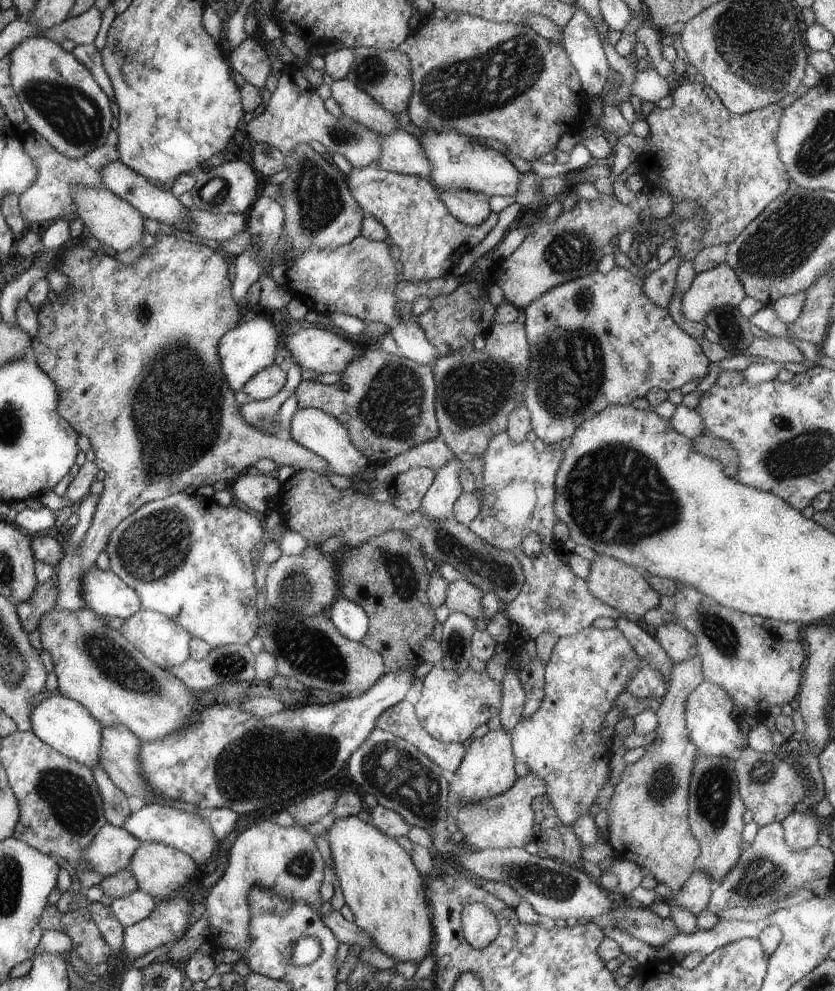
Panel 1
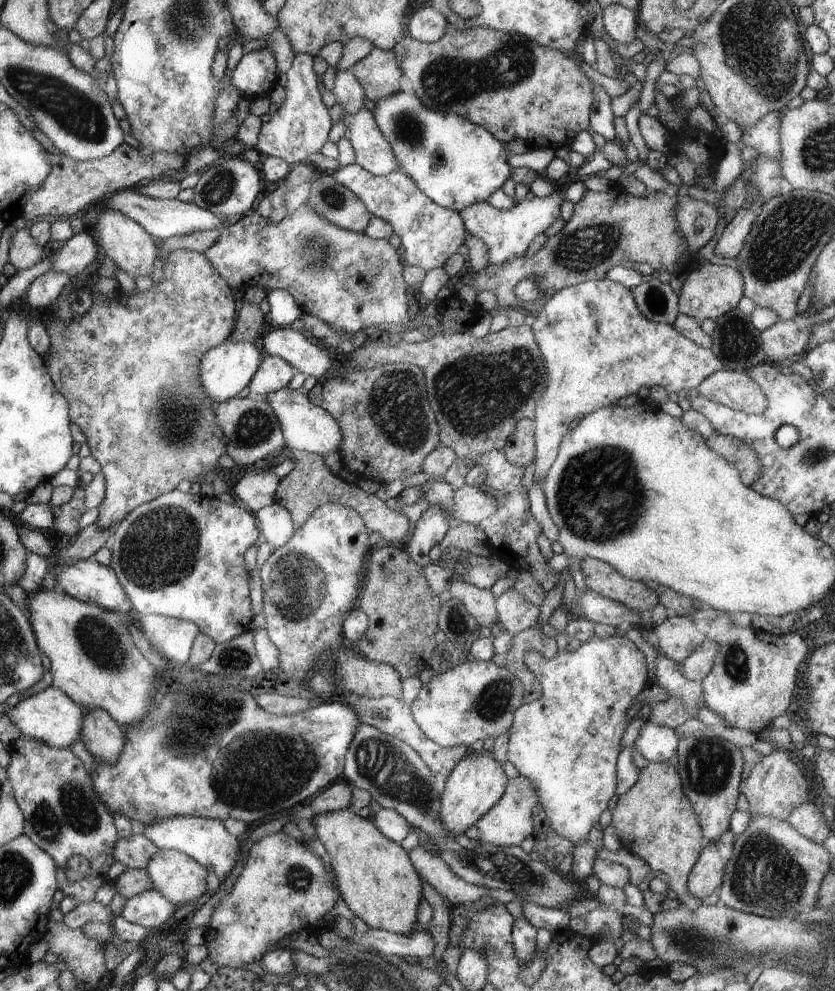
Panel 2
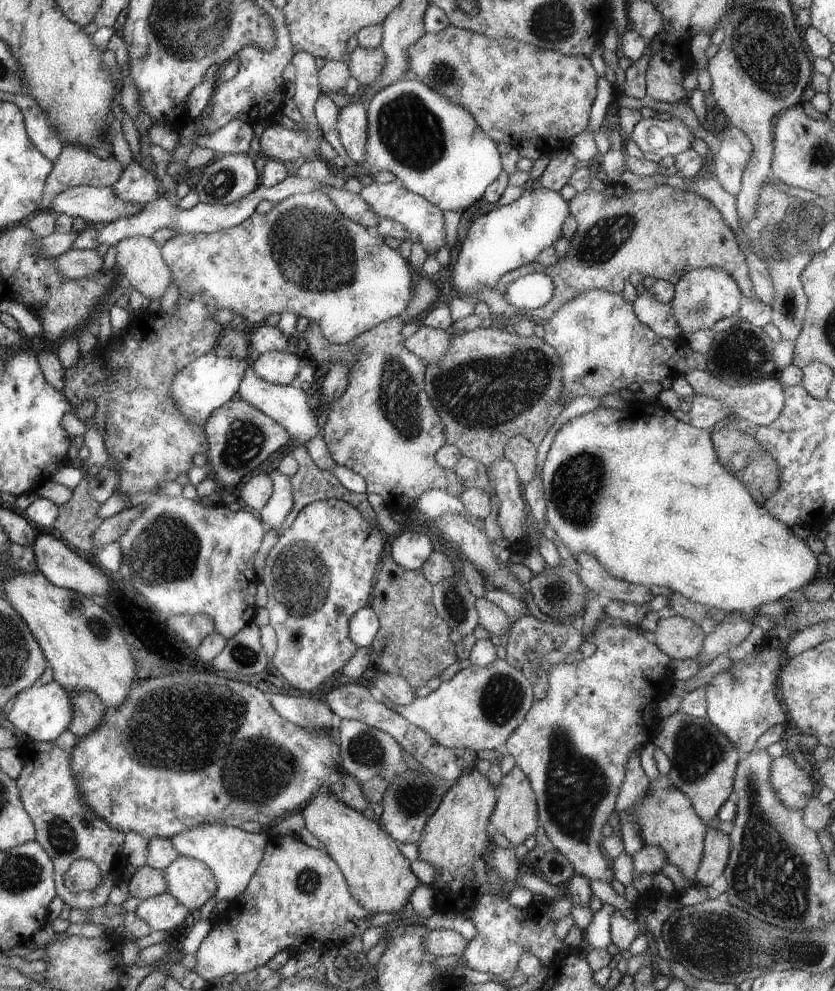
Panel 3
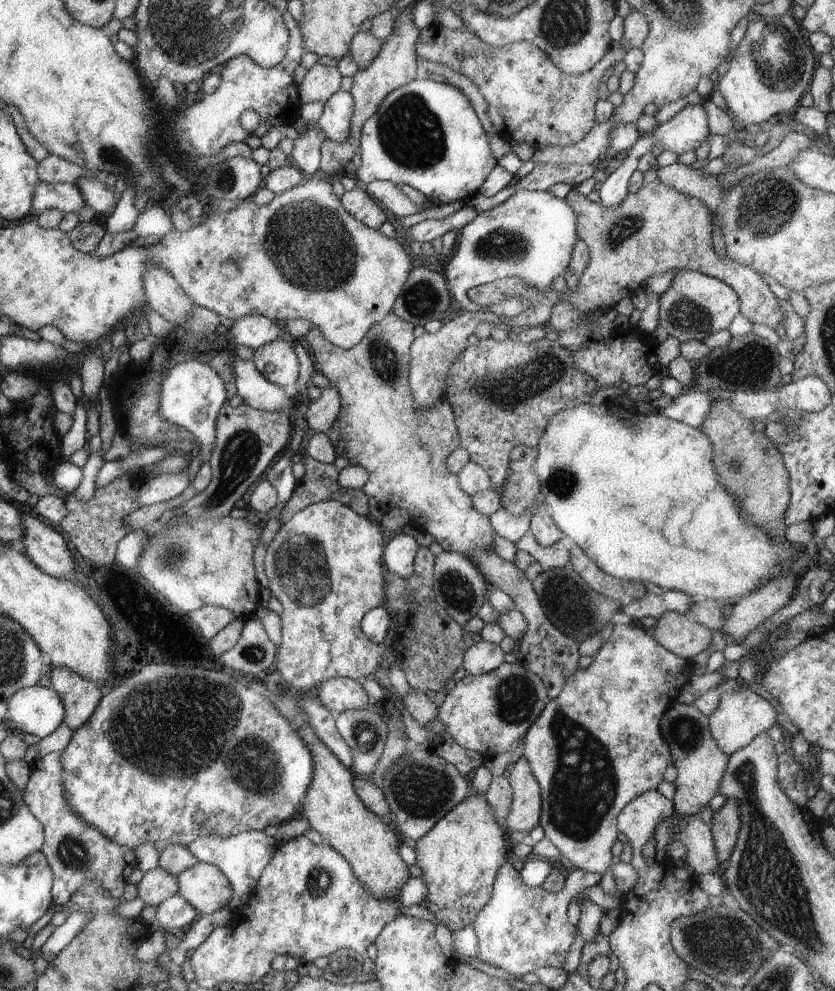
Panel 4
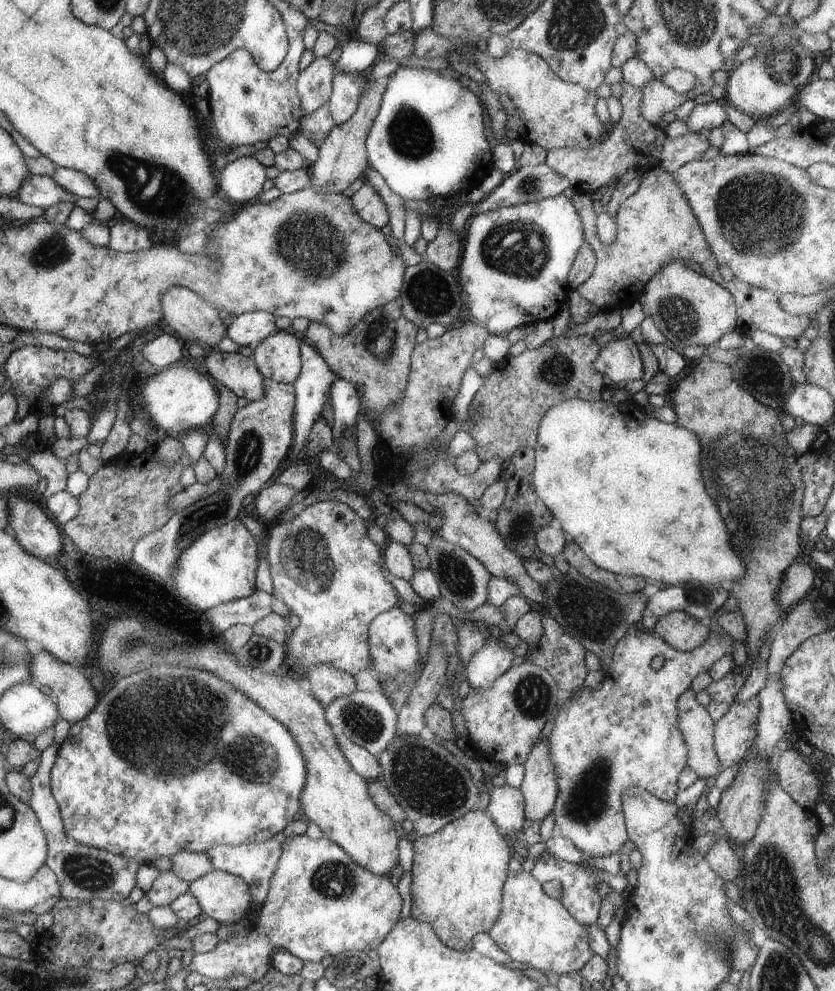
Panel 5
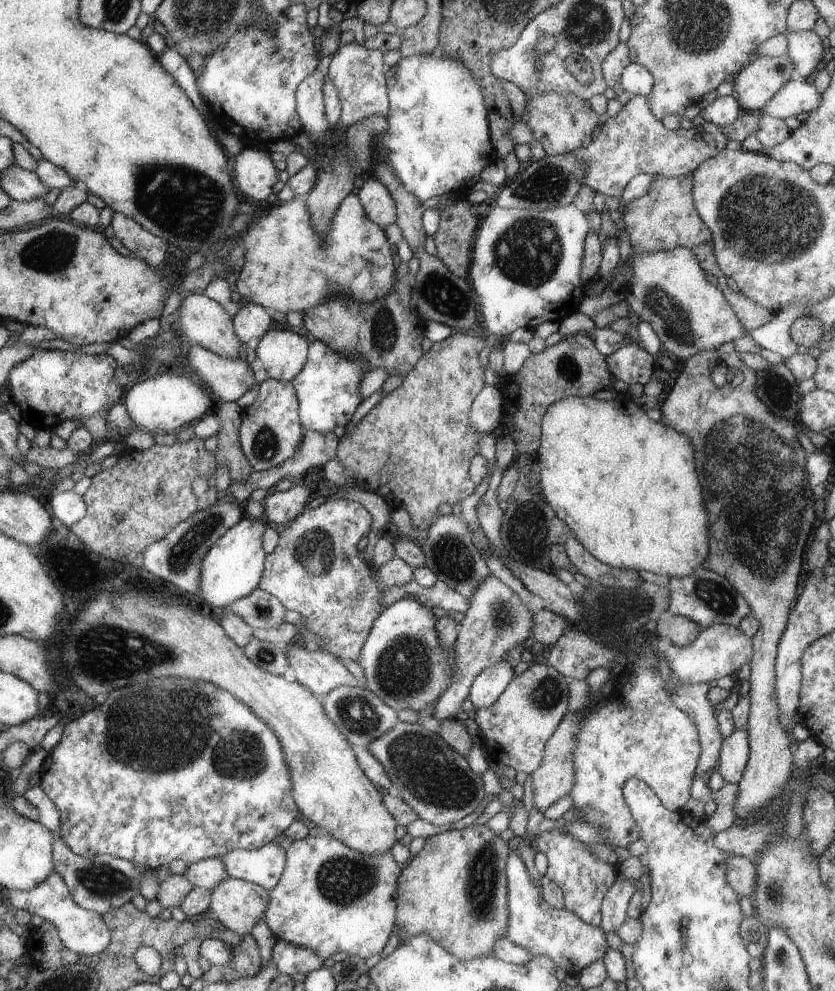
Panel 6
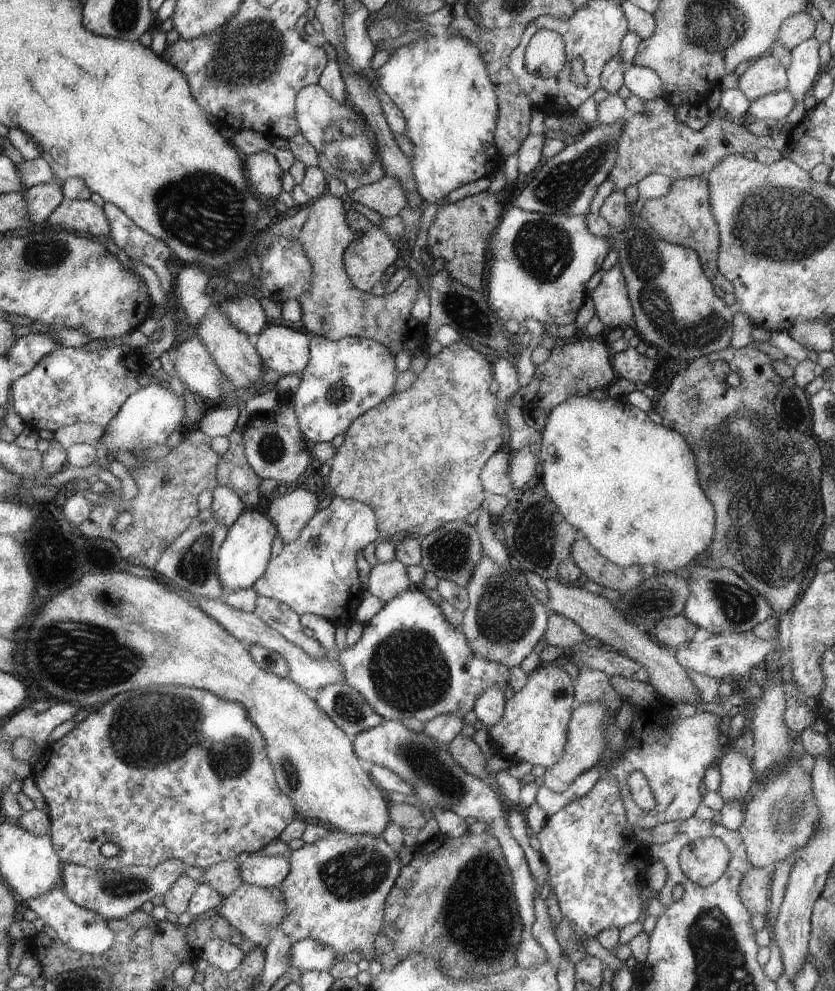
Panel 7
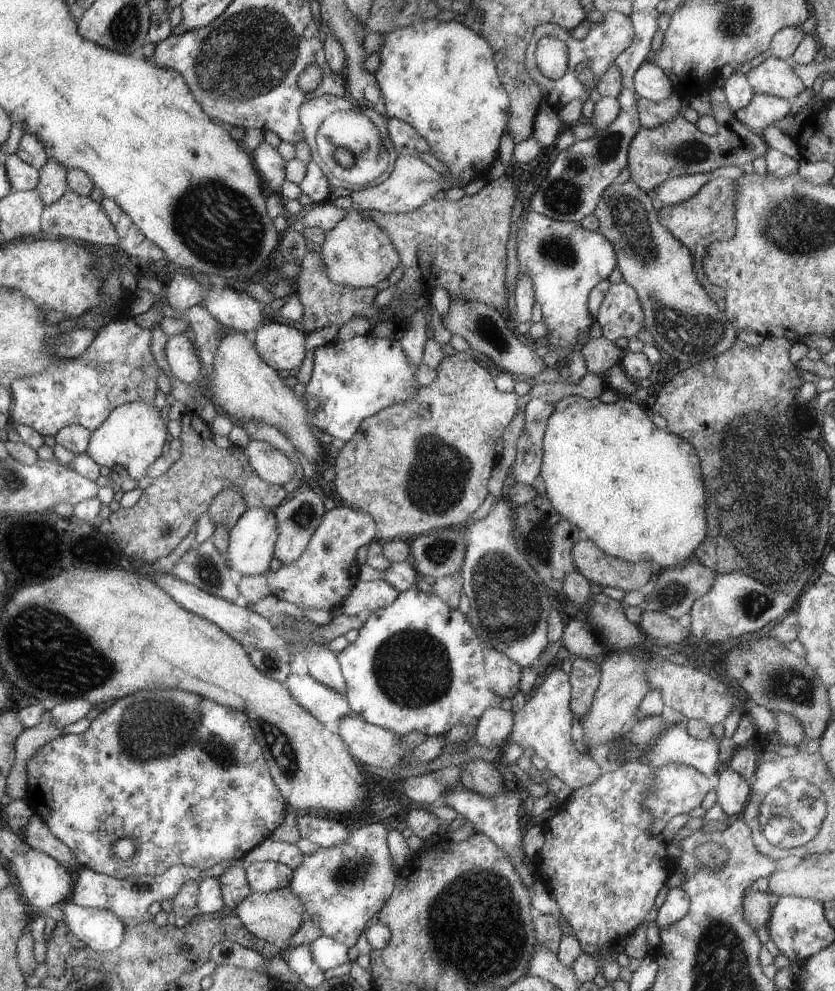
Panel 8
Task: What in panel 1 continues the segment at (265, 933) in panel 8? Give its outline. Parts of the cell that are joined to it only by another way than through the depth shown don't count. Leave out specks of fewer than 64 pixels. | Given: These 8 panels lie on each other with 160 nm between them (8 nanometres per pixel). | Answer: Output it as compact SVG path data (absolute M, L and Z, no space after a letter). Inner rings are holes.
M141 842L140 848L135 852L129 868L140 884L140 891L151 893L152 896L159 897L159 901L164 903L167 897L174 891L191 885L200 875L198 866L192 857L179 849L157 842Z

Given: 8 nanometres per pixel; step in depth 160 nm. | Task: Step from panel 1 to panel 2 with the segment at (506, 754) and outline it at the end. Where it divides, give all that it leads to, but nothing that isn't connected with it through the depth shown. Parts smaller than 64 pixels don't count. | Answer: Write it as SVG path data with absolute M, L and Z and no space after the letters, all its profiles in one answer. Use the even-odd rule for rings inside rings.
M469 751L452 770L445 780L446 788L440 798L442 804L440 820L450 836L465 834L466 830L475 826L476 822L500 800L509 780L503 765L492 756L491 752L486 754L485 751L482 753Z

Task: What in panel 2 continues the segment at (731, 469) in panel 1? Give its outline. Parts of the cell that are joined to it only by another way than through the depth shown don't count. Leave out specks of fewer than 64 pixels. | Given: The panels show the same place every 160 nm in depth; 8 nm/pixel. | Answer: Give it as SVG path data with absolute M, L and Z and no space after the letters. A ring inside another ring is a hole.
M714 433L706 439L706 444L716 455L735 466L744 485L752 487L752 482L760 478L760 460L756 452L742 440Z

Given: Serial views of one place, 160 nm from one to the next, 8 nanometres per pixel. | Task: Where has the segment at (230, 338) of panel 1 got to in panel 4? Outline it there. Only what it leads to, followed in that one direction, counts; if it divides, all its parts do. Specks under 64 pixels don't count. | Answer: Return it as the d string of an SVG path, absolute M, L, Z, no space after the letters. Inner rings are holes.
M199 361L180 362L168 366L167 373L161 382L160 408L164 420L173 425L188 429L200 443L199 457L189 461L191 480L202 464L210 462L217 442L217 420L224 403L228 402L226 385L222 377L209 364Z

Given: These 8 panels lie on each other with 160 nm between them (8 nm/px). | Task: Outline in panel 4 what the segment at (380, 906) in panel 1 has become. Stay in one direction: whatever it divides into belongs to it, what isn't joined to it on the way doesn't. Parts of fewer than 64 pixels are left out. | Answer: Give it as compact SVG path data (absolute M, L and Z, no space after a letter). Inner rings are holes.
M305 723L296 729L302 740L311 749L314 772L300 813L306 817L312 829L319 832L324 844L335 848L356 872L356 876L368 890L380 897L398 898L401 886L412 877L404 860L398 854L396 832L382 822L375 812L358 796L352 770L346 768L338 757L320 740L320 737Z

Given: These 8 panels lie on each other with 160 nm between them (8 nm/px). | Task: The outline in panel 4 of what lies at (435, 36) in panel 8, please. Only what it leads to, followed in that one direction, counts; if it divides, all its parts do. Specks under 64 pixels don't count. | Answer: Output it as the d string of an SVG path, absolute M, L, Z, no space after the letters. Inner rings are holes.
M414 79L411 80L408 84L396 88L393 90L390 95L387 95L387 98L383 100L383 104L380 106L379 110L376 111L376 114L372 116L371 119L368 119L364 123L362 130L362 142L360 143L360 152L362 163L360 166L356 167L356 178L358 178L359 186L365 186L373 180L390 180L390 182L396 184L408 184L422 192L426 196L429 204L432 202L436 205L441 204L450 204L450 202L456 203L460 206L464 200L468 197L471 197L474 193L479 192L480 186L492 169L497 165L497 160L493 155L490 139L476 114L475 108L472 106L470 99L454 85L446 82L436 82L433 79Z

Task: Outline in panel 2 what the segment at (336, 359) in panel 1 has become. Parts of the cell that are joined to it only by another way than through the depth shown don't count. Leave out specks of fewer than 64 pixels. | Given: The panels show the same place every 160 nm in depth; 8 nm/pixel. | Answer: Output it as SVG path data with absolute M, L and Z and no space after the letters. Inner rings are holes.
M291 326L276 328L268 335L261 335L266 354L280 357L306 377L326 378L332 368L330 350L309 338L308 334Z

